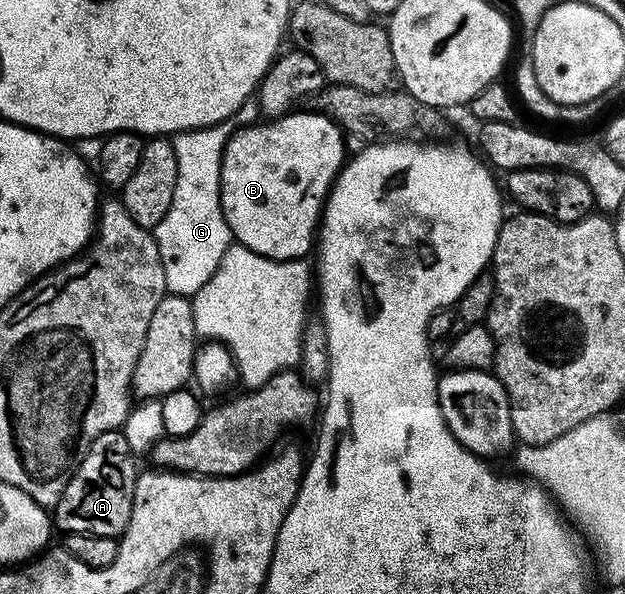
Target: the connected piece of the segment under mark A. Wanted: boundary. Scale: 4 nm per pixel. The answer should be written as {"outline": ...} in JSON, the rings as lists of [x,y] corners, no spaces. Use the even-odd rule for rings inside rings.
{"outline":[[[121,430],[100,434],[100,438],[96,438],[96,442],[92,442],[88,454],[80,462],[80,466],[75,470],[74,477],[68,482],[64,494],[52,509],[52,520],[57,531],[59,528],[62,534],[79,532],[93,536],[121,537],[130,521],[134,505],[134,487],[140,471],[140,465],[134,460],[137,460],[136,453],[132,450],[132,446],[128,446],[128,438],[124,438]]]}

